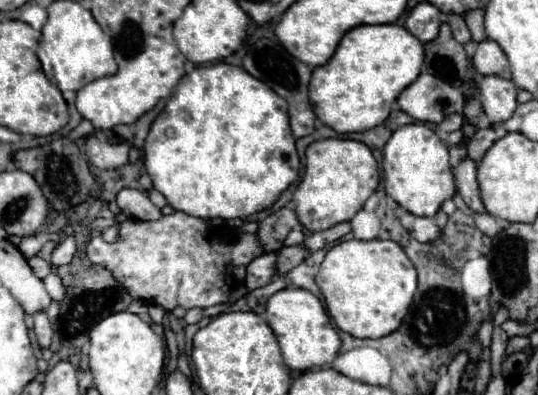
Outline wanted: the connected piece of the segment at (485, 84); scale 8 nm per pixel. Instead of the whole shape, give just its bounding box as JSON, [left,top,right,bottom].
[479,75,517,123]

